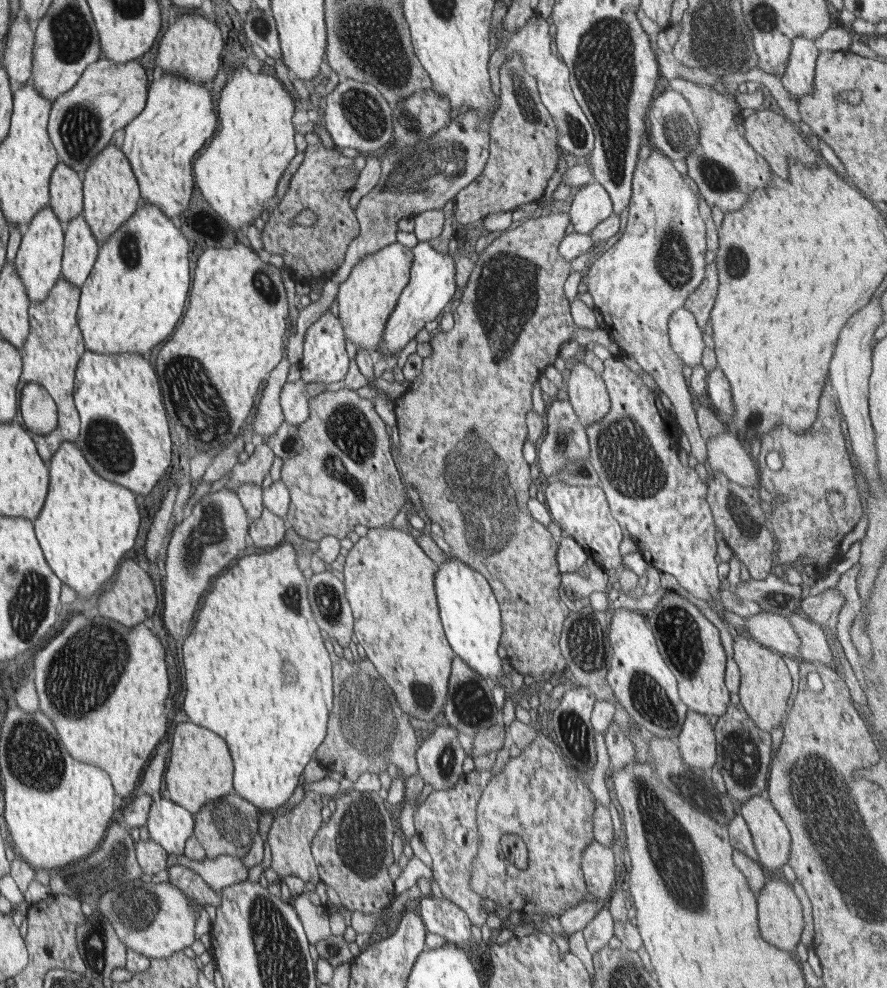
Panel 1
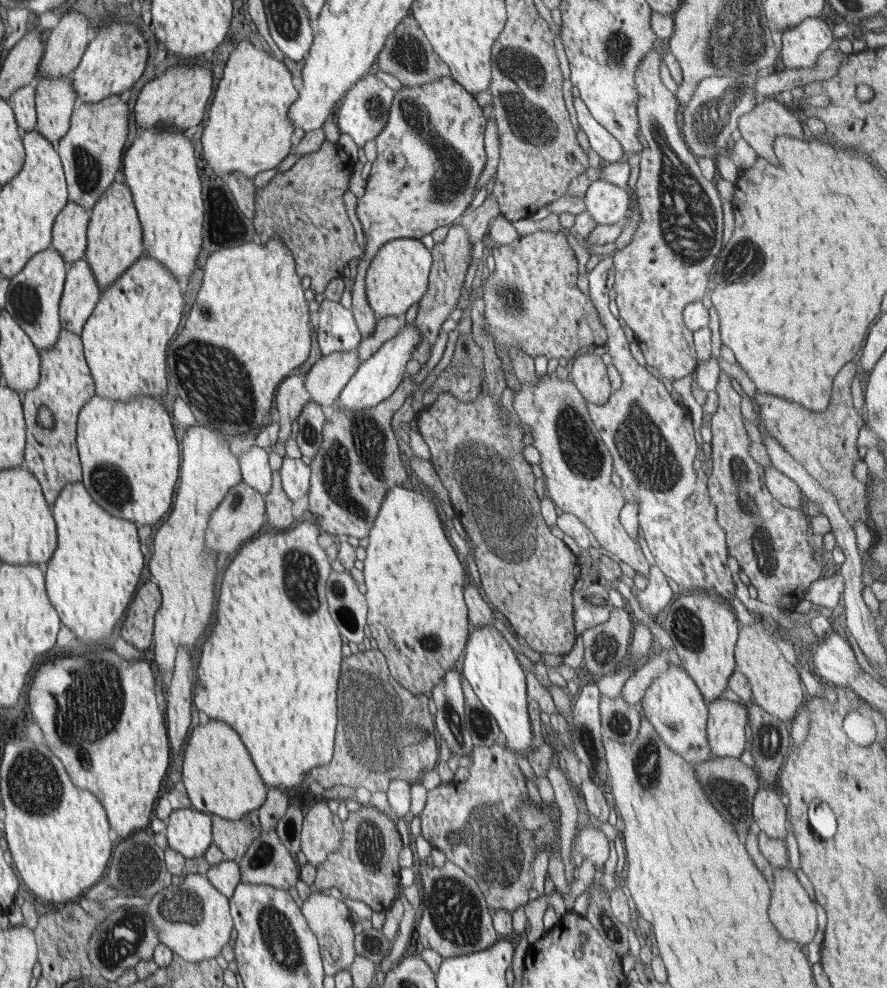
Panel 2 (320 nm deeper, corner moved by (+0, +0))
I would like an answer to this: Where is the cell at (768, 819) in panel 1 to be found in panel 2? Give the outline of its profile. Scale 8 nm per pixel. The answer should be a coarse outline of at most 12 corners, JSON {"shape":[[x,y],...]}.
{"shape":[[773,787],[755,794],[755,828],[768,837],[787,836],[786,806]]}

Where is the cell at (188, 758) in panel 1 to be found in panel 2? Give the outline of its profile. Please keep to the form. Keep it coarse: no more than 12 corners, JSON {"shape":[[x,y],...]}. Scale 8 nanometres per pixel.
{"shape":[[193,730],[182,774],[194,811],[238,821],[267,801],[241,735]]}

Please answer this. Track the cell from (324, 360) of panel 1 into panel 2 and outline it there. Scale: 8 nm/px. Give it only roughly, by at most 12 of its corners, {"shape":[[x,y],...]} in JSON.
{"shape":[[324,299],[318,309],[322,357],[362,342],[353,312]]}

